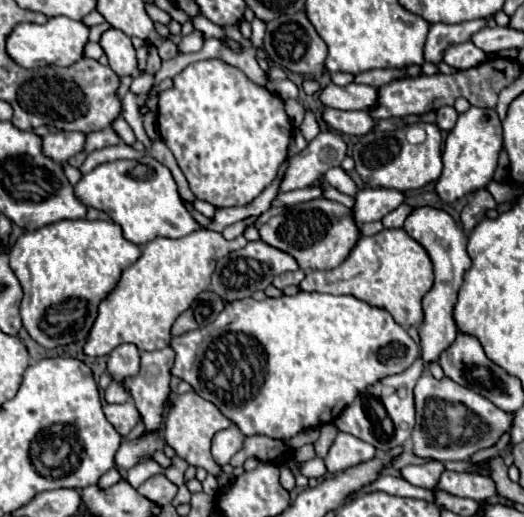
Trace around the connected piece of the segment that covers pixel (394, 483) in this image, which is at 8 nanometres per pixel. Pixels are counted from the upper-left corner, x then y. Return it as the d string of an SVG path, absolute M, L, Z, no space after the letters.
M382 474L374 482L374 488L382 490L386 494L392 494L392 496L408 496L408 498L424 498L424 500L430 498L428 490L416 488L410 482L406 482L404 478L396 478L396 476L388 476L388 474Z

